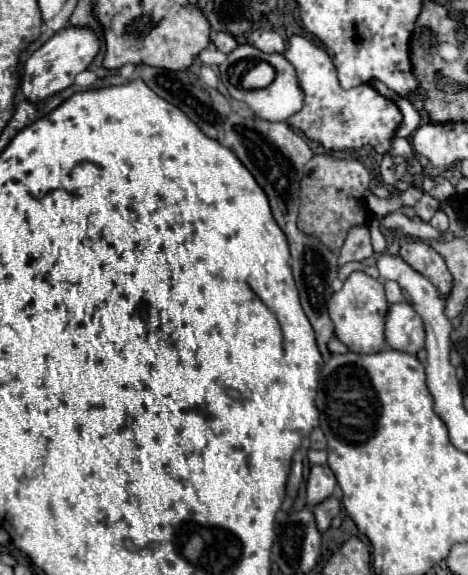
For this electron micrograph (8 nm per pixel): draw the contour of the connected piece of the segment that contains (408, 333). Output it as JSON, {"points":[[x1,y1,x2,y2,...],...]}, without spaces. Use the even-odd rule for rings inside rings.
{"points":[[395,303,389,307,385,321,385,341,391,349,415,355,423,349,425,331,421,317,413,311,409,303]]}

